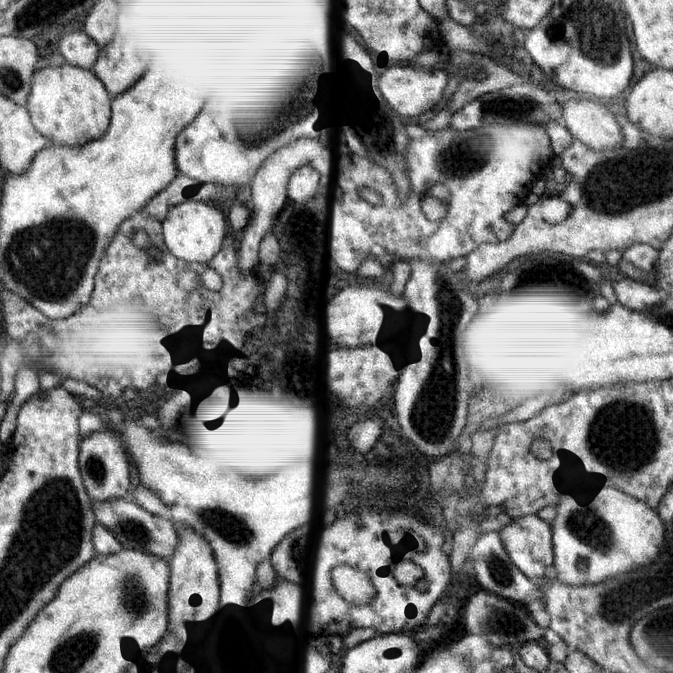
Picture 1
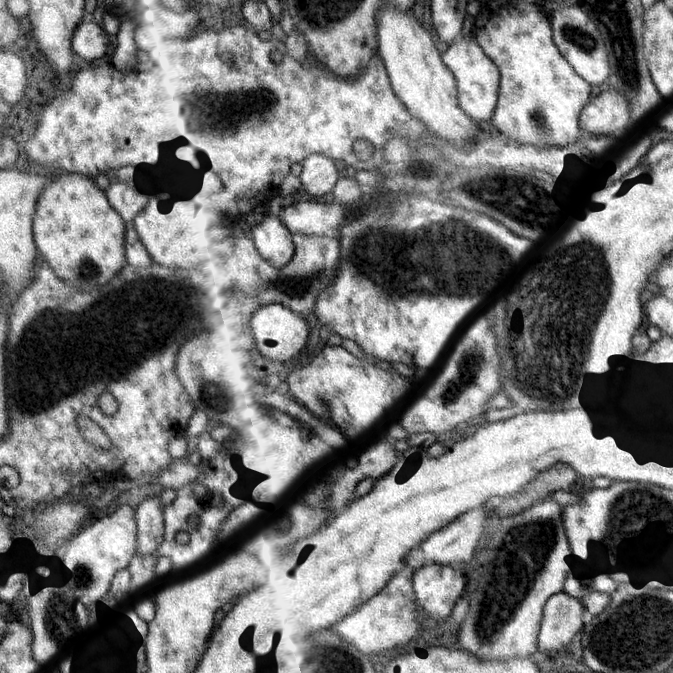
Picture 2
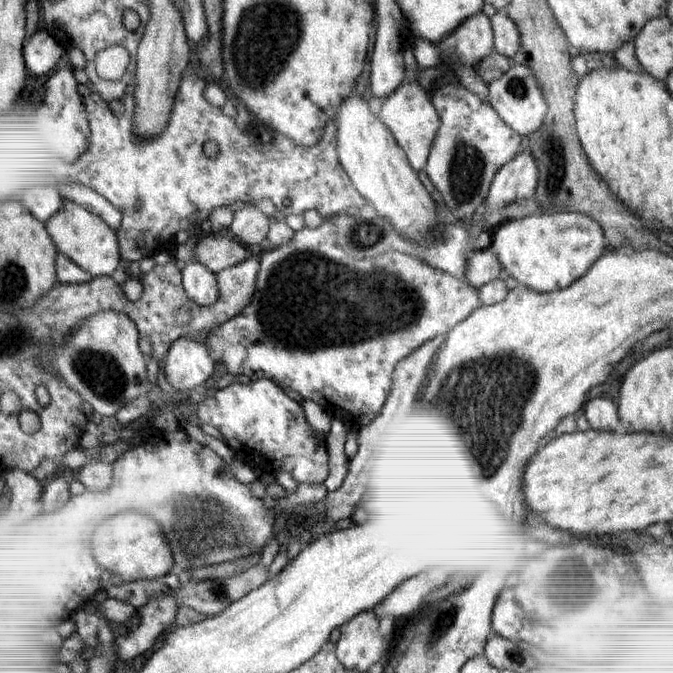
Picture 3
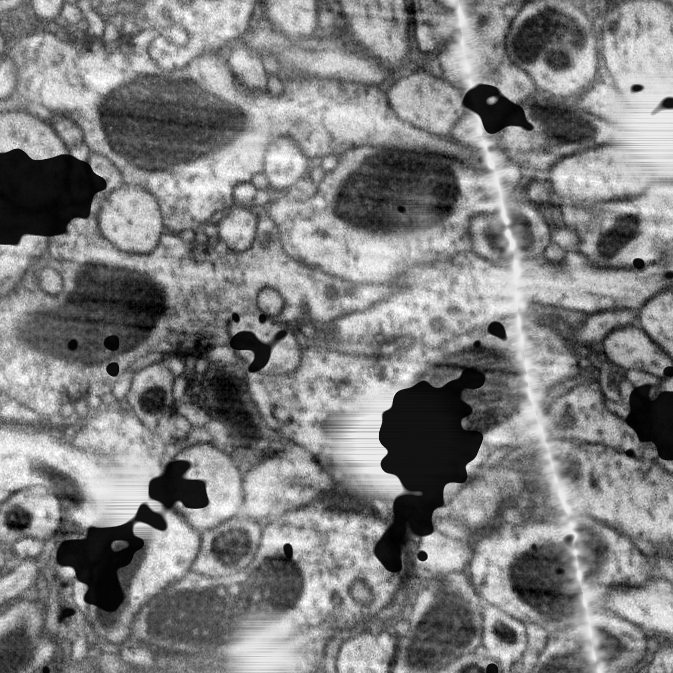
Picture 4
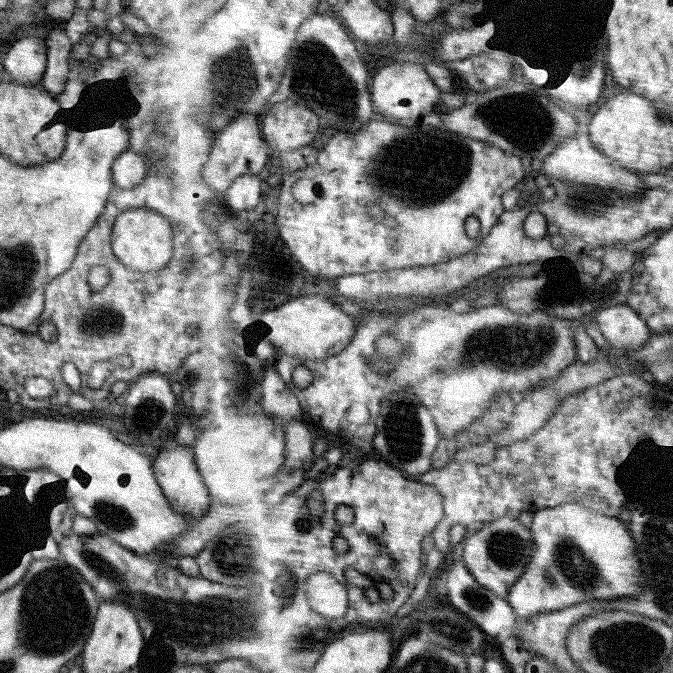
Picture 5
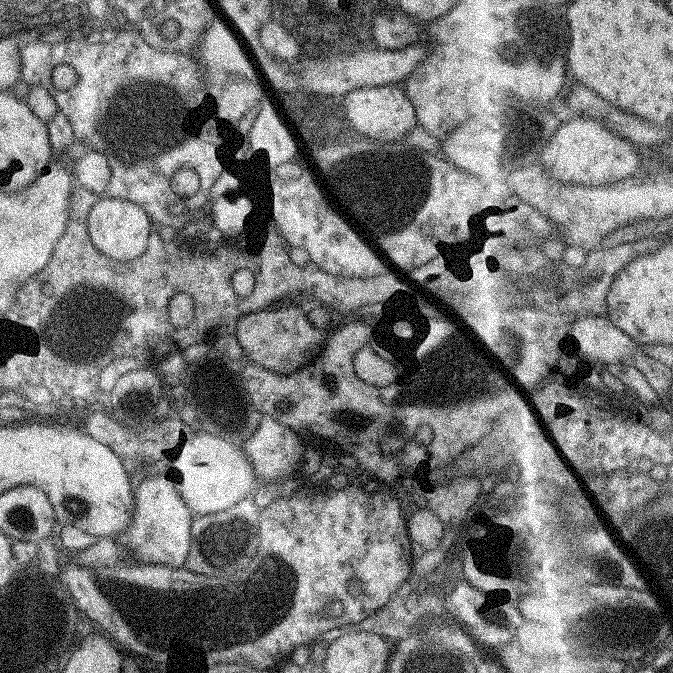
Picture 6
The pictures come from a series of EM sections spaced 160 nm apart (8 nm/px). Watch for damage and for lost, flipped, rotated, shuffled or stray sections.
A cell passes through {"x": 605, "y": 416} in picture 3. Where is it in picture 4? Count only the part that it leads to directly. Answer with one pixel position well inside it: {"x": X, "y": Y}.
{"x": 627, "y": 348}

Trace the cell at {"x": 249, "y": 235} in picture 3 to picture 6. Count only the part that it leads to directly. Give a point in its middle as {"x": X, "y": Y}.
{"x": 278, "y": 136}

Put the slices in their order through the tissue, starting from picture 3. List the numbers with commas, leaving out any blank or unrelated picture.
3, 2, 4, 6, 5, 1

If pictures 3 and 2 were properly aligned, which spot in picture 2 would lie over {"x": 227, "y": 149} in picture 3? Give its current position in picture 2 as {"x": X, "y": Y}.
{"x": 288, "y": 113}

